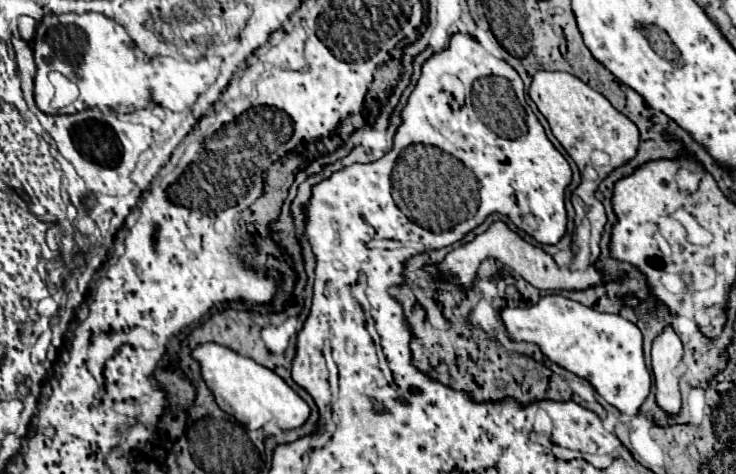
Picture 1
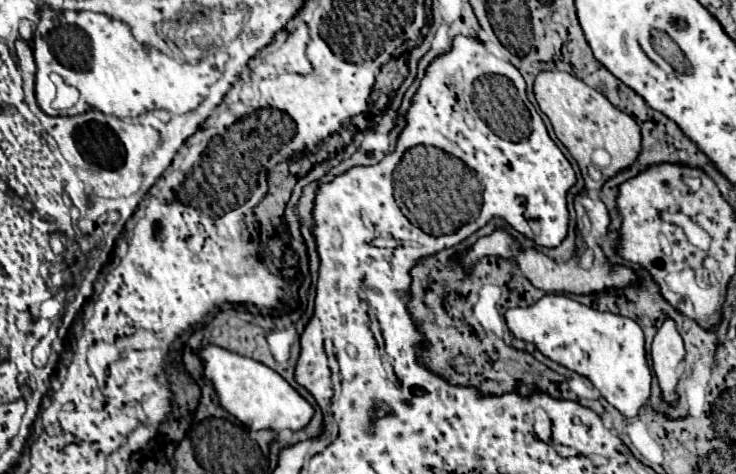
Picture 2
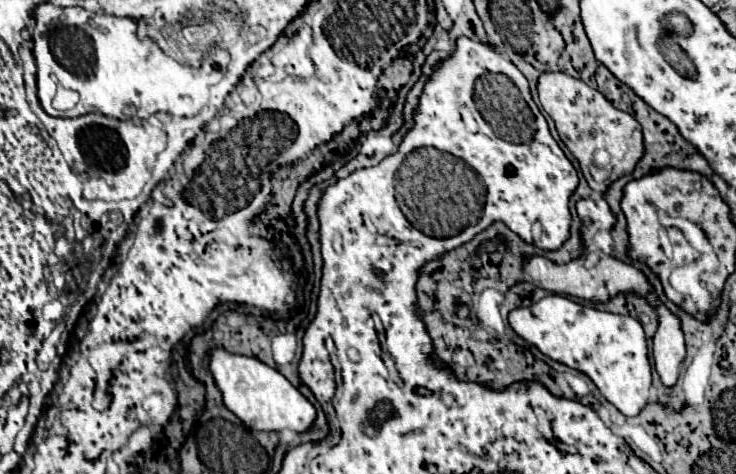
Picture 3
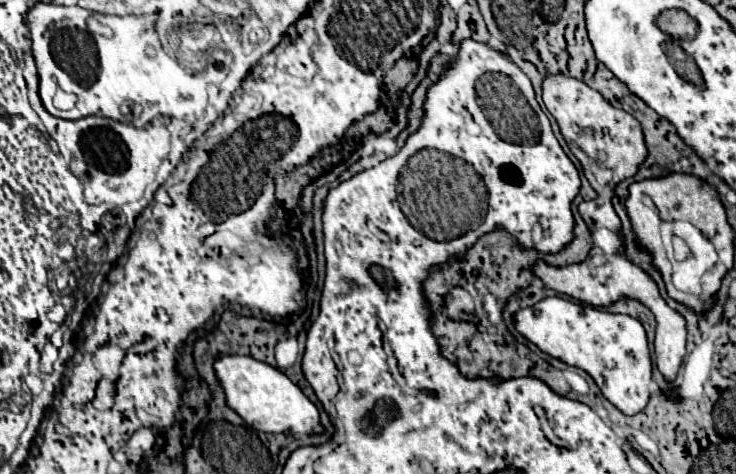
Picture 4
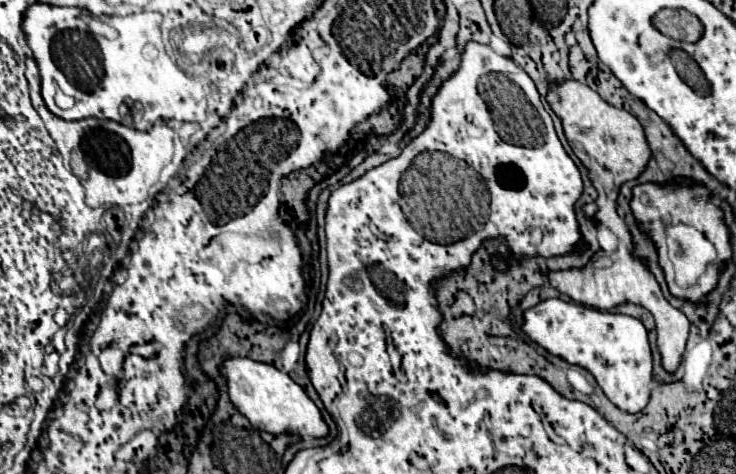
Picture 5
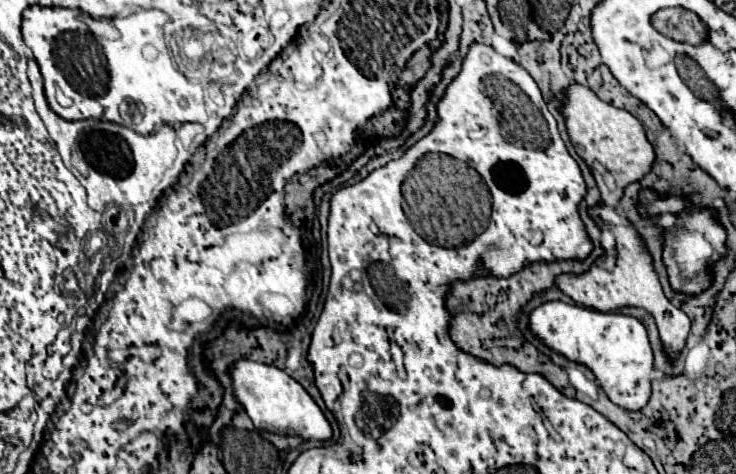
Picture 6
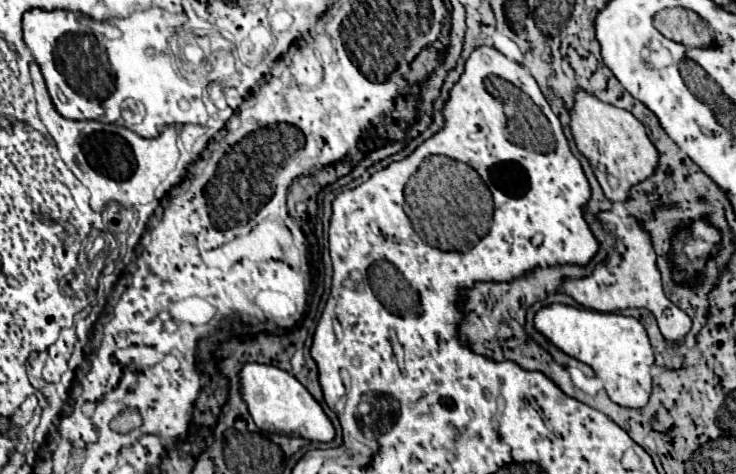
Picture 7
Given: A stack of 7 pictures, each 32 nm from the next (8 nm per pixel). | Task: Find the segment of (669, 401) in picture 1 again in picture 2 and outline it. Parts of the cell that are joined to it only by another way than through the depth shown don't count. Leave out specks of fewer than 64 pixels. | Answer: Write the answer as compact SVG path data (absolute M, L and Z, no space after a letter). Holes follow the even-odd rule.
M664 318L662 326L658 328L658 338L654 338L652 342L652 362L664 400L668 404L674 404L678 400L676 396L676 384L680 378L678 364L682 360L684 360L682 336L676 328L676 322L672 318Z

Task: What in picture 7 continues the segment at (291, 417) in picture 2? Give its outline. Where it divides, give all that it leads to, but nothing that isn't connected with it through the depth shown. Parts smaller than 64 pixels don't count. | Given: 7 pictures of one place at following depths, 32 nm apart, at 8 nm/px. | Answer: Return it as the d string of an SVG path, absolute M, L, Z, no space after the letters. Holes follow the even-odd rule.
M244 364L240 372L242 380L242 398L248 404L248 410L256 426L264 432L284 432L300 436L314 442L332 442L336 436L334 424L314 400L314 396L286 370L268 364Z

